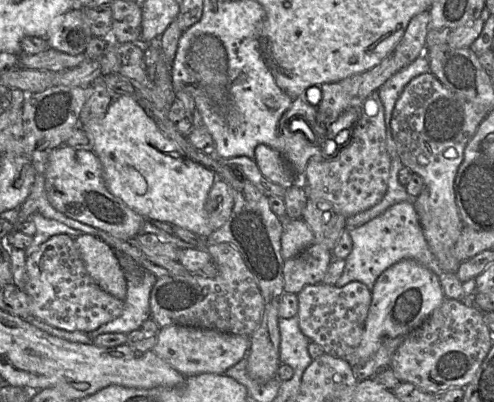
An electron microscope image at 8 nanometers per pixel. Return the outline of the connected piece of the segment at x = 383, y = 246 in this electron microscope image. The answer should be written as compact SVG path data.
M413 200L394 204L369 222L349 229L349 232L353 241L353 249L345 259L345 269L340 279L335 283L336 286L343 287L351 281L359 281L372 291L377 278L387 268L401 260L411 259L437 275L446 298L458 300L466 305L473 303L473 297L465 294L463 282L459 280L456 272L442 269L432 254Z

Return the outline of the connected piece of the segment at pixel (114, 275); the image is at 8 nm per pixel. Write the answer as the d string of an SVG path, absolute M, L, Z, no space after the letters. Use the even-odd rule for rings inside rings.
M83 233L74 238L85 269L105 292L124 300L127 280L114 250L97 236Z

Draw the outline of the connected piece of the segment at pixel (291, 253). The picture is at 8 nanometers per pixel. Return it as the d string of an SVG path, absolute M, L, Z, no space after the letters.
M282 219L281 255L284 260L298 255L314 243L314 234L303 219Z

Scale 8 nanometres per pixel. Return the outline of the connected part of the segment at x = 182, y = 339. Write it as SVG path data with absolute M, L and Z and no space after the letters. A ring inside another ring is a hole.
M170 325L160 328L153 348L159 357L184 376L202 373L224 374L245 357L250 349L250 336L236 335L193 326Z

